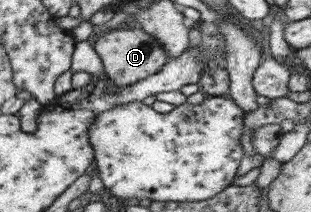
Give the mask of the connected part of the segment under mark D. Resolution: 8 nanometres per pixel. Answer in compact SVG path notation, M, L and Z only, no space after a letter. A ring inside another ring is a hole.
M141 27L109 31L93 44L105 64L106 75L118 85L133 85L156 75L170 61L168 51L158 42L158 39Z

